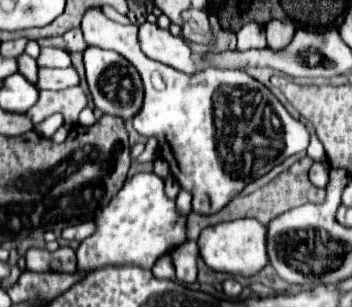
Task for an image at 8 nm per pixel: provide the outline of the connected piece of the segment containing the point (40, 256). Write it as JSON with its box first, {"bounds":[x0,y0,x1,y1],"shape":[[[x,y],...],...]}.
{"bounds":[25,247,77,273],"shape":[[[61,247],[59,253],[51,253],[47,249],[27,249],[25,261],[27,261],[27,269],[29,271],[41,273],[41,271],[51,271],[51,263],[53,261],[59,263],[59,265],[63,265],[63,259],[67,255],[69,255],[71,261],[75,261],[75,267],[77,267],[77,257],[75,257],[73,249],[69,249],[69,247]]]}

